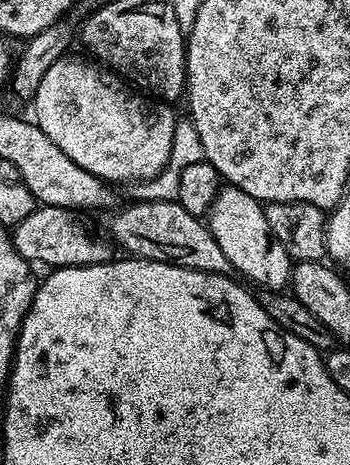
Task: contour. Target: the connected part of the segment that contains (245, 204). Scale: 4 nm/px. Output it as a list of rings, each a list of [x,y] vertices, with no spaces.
[[[225,185],[212,201],[212,209],[206,215],[206,225],[214,240],[218,240],[218,248],[222,248],[226,260],[241,279],[249,278],[253,287],[265,286],[263,289],[268,292],[280,292],[289,285],[294,263],[286,248],[282,248],[280,241],[272,237],[270,224],[266,224],[264,206],[257,198],[236,186]]]

